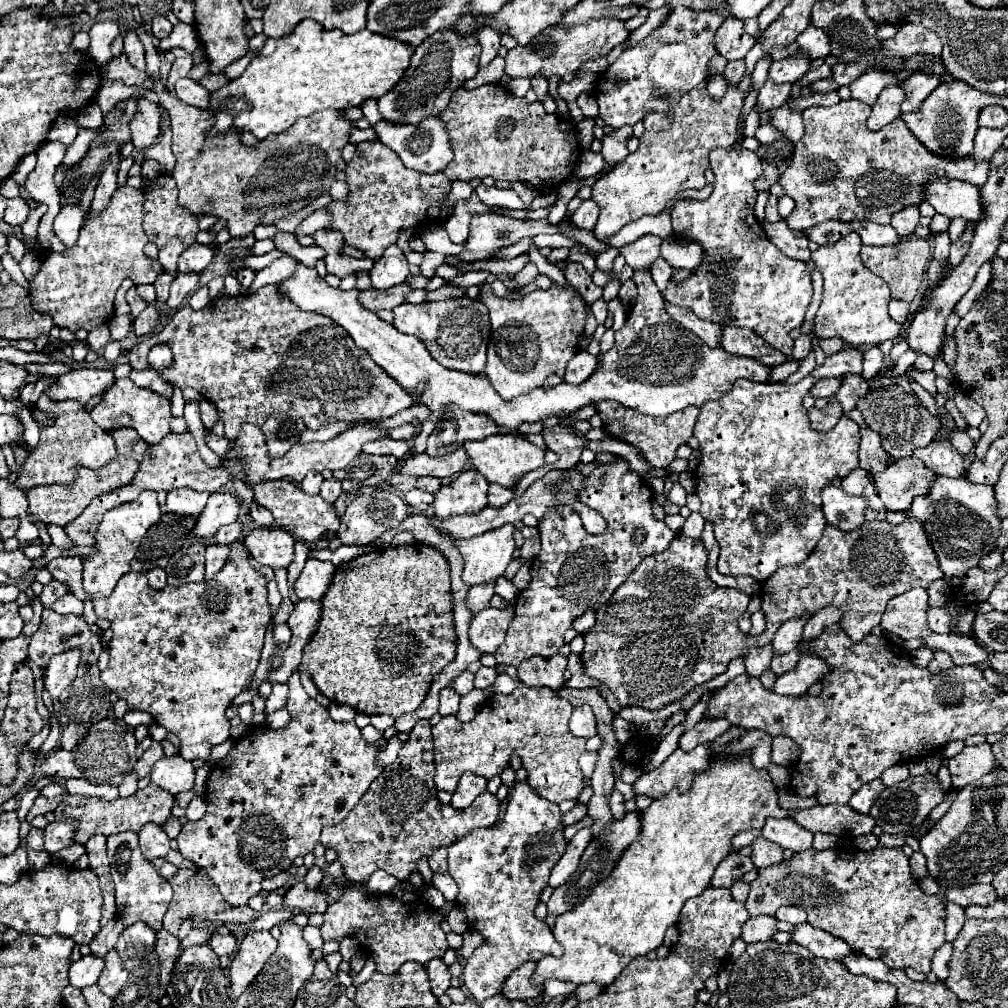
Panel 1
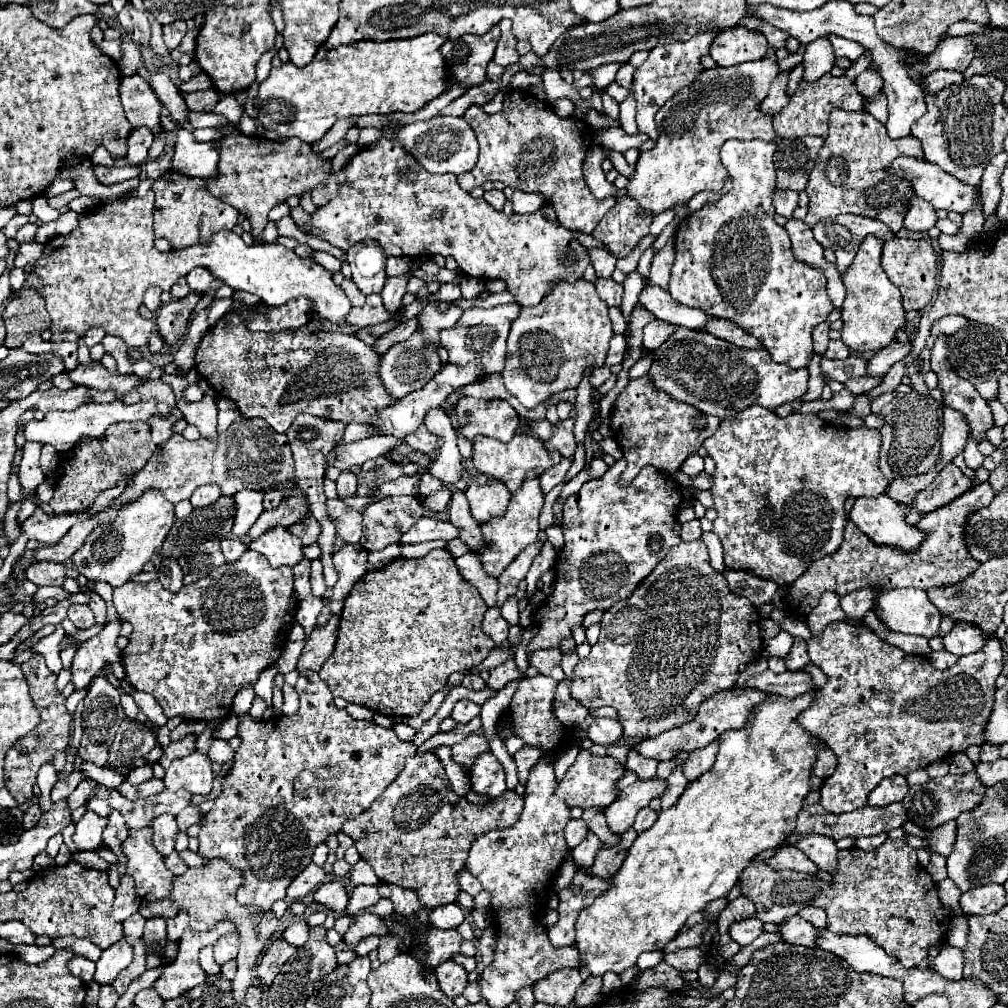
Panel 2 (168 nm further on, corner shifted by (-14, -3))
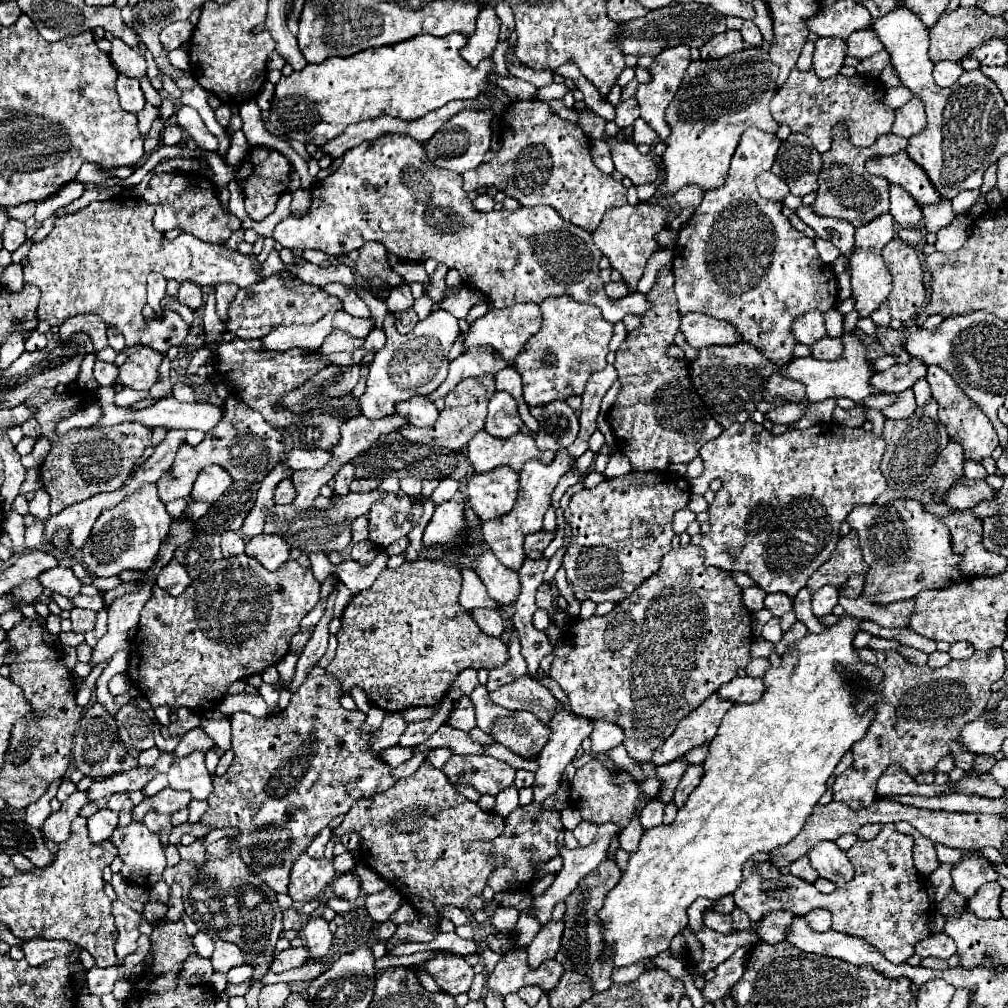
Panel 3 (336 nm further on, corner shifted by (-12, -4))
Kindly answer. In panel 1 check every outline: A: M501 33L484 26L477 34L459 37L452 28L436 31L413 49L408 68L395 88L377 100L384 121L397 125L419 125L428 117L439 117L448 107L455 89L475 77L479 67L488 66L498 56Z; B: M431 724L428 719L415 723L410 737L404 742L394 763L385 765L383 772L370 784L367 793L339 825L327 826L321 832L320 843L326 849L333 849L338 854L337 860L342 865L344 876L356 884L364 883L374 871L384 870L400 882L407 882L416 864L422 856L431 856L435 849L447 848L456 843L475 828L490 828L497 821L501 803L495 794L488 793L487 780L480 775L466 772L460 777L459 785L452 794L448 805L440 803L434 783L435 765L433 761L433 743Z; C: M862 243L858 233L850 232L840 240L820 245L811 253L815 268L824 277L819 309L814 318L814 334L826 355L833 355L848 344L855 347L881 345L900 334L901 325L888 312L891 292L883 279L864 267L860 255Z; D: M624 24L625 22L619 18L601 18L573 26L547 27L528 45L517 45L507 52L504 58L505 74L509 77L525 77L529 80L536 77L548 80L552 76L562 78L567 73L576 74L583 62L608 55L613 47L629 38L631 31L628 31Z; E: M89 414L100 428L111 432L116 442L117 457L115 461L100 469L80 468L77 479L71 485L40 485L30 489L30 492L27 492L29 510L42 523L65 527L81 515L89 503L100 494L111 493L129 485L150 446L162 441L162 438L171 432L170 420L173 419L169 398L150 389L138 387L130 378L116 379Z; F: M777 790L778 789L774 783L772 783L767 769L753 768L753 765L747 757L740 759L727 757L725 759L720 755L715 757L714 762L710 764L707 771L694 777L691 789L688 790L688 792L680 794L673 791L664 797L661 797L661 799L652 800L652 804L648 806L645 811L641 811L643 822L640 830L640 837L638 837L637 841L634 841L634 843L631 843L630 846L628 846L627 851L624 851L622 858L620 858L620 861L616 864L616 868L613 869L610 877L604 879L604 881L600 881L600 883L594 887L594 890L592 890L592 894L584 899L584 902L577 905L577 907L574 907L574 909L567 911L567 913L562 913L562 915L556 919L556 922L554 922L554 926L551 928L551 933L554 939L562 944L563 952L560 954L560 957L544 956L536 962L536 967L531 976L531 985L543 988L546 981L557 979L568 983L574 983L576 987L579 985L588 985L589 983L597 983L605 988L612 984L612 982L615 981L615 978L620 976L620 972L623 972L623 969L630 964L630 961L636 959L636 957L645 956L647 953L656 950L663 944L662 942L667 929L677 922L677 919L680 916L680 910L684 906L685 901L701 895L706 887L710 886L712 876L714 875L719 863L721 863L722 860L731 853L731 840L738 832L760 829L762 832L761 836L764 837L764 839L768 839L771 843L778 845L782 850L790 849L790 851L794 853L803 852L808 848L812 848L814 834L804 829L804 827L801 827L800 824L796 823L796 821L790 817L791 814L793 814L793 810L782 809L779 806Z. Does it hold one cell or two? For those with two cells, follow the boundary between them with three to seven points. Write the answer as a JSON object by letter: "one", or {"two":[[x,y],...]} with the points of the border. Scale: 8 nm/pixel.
{"A":{"two":[[475,35],[480,48],[479,66]]},"B":{"two":[[487,790],[484,790],[471,805],[463,810],[458,810],[448,804]]},"C":{"two":[[819,339],[838,336],[847,343]]},"D":"one","E":{"two":[[110,431],[113,428],[131,427],[150,445]]},"F":{"two":[[789,817],[775,818],[769,816],[764,821],[761,830]]}}

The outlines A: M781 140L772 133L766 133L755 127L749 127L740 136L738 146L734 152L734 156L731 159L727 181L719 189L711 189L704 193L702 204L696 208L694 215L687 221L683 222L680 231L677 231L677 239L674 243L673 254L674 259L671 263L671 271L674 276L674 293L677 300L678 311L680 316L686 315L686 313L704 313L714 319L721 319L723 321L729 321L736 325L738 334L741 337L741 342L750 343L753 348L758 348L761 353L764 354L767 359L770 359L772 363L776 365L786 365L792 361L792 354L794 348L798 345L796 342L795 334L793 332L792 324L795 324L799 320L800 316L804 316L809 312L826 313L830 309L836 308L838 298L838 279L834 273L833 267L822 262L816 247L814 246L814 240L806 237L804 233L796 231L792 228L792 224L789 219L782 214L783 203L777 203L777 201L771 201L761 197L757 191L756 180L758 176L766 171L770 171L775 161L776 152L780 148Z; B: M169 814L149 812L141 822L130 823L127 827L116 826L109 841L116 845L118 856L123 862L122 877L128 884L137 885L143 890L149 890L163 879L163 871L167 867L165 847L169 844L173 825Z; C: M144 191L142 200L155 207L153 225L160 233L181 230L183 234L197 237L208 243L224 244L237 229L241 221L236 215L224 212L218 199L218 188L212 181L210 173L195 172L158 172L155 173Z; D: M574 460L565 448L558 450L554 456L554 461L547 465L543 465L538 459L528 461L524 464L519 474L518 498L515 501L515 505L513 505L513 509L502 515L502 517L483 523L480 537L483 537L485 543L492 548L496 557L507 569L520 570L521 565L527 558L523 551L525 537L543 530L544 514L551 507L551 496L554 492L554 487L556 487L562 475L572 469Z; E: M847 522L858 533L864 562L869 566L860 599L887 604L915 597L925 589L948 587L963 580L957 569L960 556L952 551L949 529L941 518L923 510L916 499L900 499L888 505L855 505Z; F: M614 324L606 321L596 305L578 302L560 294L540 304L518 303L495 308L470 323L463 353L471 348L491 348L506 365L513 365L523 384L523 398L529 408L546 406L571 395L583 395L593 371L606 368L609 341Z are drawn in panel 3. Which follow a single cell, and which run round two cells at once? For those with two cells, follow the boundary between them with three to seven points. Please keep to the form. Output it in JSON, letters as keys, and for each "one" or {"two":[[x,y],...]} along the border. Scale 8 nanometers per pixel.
{"A":"one","B":{"two":[[141,822],[156,834],[164,848]]},"C":"one","D":"one","E":"one","F":{"two":[[539,304],[539,328],[525,341],[516,353],[512,364]]}}

